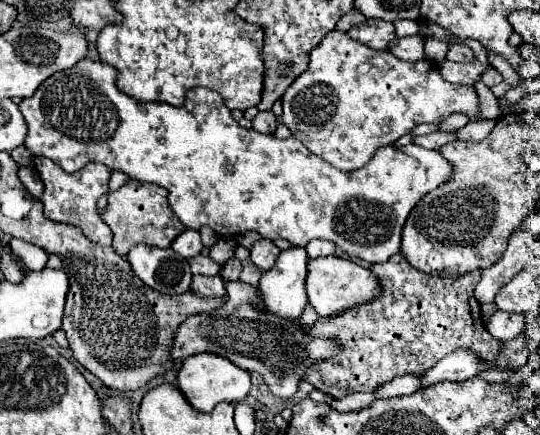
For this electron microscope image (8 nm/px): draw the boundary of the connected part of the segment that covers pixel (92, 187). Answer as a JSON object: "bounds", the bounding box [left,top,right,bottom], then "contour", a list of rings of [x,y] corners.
{"bounds":[33,156,113,246],"contour":[[[37,156],[33,160],[35,170],[39,174],[39,178],[45,184],[45,192],[41,196],[41,202],[45,206],[45,214],[49,220],[53,222],[65,222],[65,224],[73,224],[77,228],[83,230],[83,234],[99,244],[99,246],[111,246],[113,240],[113,232],[111,228],[107,228],[107,224],[103,224],[101,216],[97,214],[97,200],[107,194],[109,190],[109,178],[111,178],[111,170],[105,164],[87,164],[85,168],[81,168],[79,172],[67,174],[63,172],[55,162]]]}

